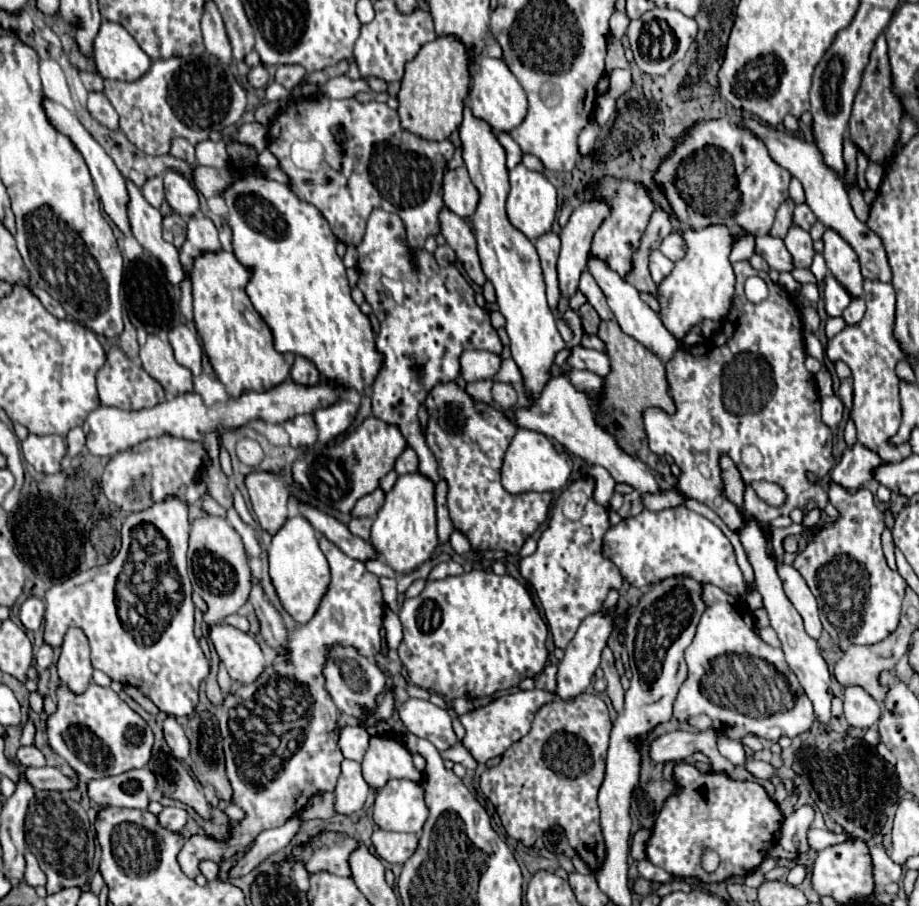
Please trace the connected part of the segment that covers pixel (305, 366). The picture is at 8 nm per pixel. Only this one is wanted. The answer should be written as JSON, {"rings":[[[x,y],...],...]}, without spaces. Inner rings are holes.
{"rings":[[[295,357],[295,363],[291,367],[289,379],[297,385],[303,387],[315,387],[319,385],[319,373],[317,369],[313,369],[313,365],[309,365],[309,361],[305,361],[303,357]]]}

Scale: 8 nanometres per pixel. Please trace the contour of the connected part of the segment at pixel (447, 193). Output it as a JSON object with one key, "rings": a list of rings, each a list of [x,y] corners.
{"rings":[[[459,167],[459,169],[445,173],[443,201],[445,201],[445,207],[449,207],[453,213],[457,213],[463,219],[467,219],[475,213],[479,193],[477,193],[475,185],[471,183],[465,167]]]}

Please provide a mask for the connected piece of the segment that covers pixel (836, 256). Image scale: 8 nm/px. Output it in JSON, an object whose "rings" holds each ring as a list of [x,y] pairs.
{"rings":[[[829,227],[823,235],[823,243],[825,243],[823,257],[827,261],[829,271],[845,289],[849,289],[853,297],[859,297],[863,293],[863,277],[859,271],[857,253],[837,231]]]}

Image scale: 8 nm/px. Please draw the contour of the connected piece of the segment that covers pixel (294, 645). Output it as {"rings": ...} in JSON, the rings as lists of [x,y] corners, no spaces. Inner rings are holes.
{"rings":[[[321,537],[319,539],[319,545],[321,545],[321,551],[325,553],[327,561],[329,561],[329,567],[331,567],[331,583],[327,587],[327,593],[323,595],[321,599],[321,605],[319,609],[315,611],[313,619],[299,627],[291,639],[289,639],[289,661],[281,661],[281,657],[275,657],[273,665],[265,669],[265,673],[253,683],[253,685],[245,685],[245,687],[239,687],[233,695],[225,697],[225,703],[221,707],[221,713],[219,713],[219,723],[223,725],[223,747],[225,747],[225,759],[227,759],[227,775],[229,775],[229,781],[231,781],[231,787],[233,787],[233,803],[239,805],[241,809],[245,809],[247,817],[243,819],[243,823],[239,827],[233,829],[231,833],[231,839],[227,843],[219,843],[215,839],[209,839],[205,835],[195,835],[195,837],[189,837],[185,847],[181,849],[179,853],[179,865],[181,869],[193,879],[197,873],[199,873],[199,861],[201,859],[211,859],[211,861],[221,861],[225,857],[231,857],[233,853],[245,849],[261,831],[265,829],[273,829],[273,827],[281,827],[287,819],[295,817],[297,813],[301,813],[301,809],[307,805],[307,801],[317,795],[317,793],[335,793],[335,785],[337,785],[337,779],[339,779],[339,765],[343,761],[343,753],[339,751],[337,747],[337,735],[335,735],[335,729],[337,729],[337,717],[339,717],[339,709],[333,705],[331,697],[325,693],[325,687],[323,687],[323,663],[325,663],[325,651],[327,647],[331,647],[333,643],[343,643],[343,645],[351,645],[355,647],[361,655],[373,659],[379,655],[381,651],[381,621],[383,621],[383,609],[385,609],[385,601],[383,601],[383,593],[381,593],[381,587],[379,587],[379,577],[369,573],[363,565],[363,561],[357,561],[357,559],[351,559],[349,555],[345,555],[337,545],[333,545],[327,537]],[[257,695],[265,695],[269,697],[269,705],[267,709],[273,709],[275,715],[279,717],[297,717],[297,745],[259,745],[259,751],[265,759],[243,759],[243,755],[237,753],[237,745],[233,745],[233,737],[231,737],[231,731],[229,731],[229,717],[231,717],[231,711],[237,709],[237,705],[245,705],[249,701],[261,701],[257,699]]]}

